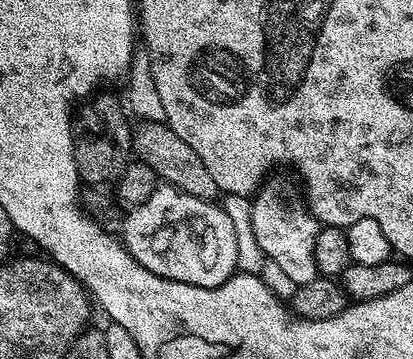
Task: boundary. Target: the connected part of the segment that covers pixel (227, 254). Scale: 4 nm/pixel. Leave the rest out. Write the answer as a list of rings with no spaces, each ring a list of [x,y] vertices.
[[[160,185],[153,193],[153,197],[149,197],[149,201],[145,201],[141,205],[130,208],[126,212],[127,220],[123,223],[123,244],[125,250],[132,255],[141,265],[145,265],[145,269],[149,269],[149,273],[157,273],[166,279],[173,281],[181,281],[189,285],[197,285],[198,287],[219,287],[225,280],[230,279],[232,275],[236,274],[238,259],[237,259],[237,233],[235,232],[234,221],[230,220],[218,202],[208,201],[205,199],[198,199],[184,191],[178,191],[176,187],[168,187]]]

